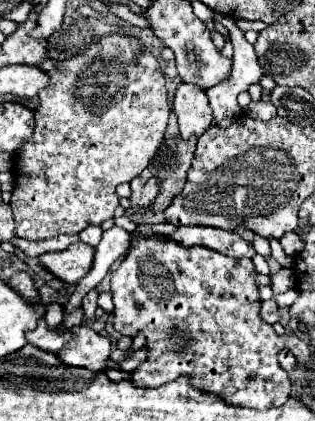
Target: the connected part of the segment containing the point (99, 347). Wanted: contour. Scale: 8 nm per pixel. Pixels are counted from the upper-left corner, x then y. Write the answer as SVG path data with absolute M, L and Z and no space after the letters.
M86 325L72 327L70 331L74 333L74 339L70 339L68 345L64 345L56 353L56 357L70 367L84 367L94 373L104 371L108 363L108 355L112 351L110 339L98 335Z

